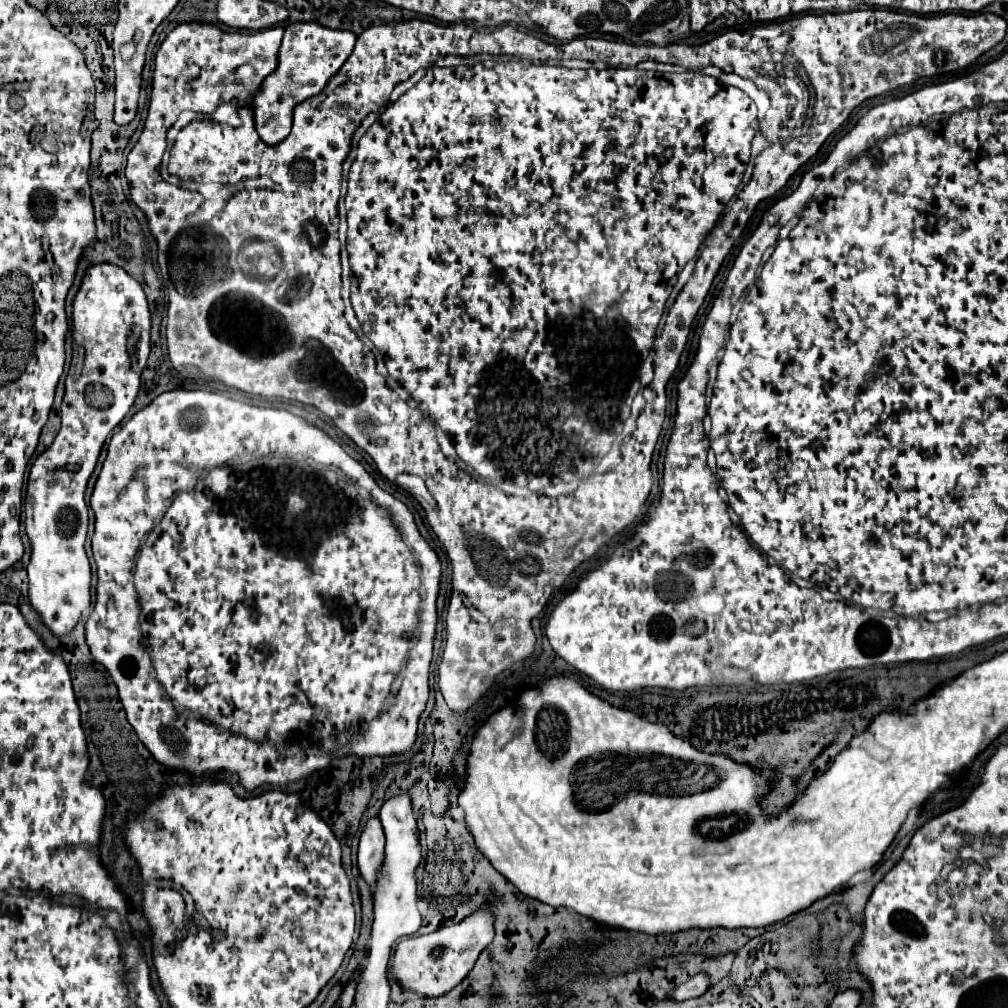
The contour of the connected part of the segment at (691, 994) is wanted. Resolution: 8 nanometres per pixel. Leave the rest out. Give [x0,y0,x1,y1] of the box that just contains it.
[672,972,710,1002]

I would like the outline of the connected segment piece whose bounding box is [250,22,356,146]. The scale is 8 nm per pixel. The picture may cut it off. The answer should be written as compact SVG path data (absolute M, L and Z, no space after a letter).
M298 22L286 26L278 50L278 66L272 74L264 78L260 90L256 90L250 102L256 130L266 144L274 146L290 134L294 106L324 90L326 82L342 68L342 64L350 56L354 42L356 34L348 30L332 30L322 24L310 24L310 22Z

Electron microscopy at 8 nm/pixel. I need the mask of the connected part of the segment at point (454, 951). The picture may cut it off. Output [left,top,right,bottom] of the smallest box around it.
[392,902,494,996]

